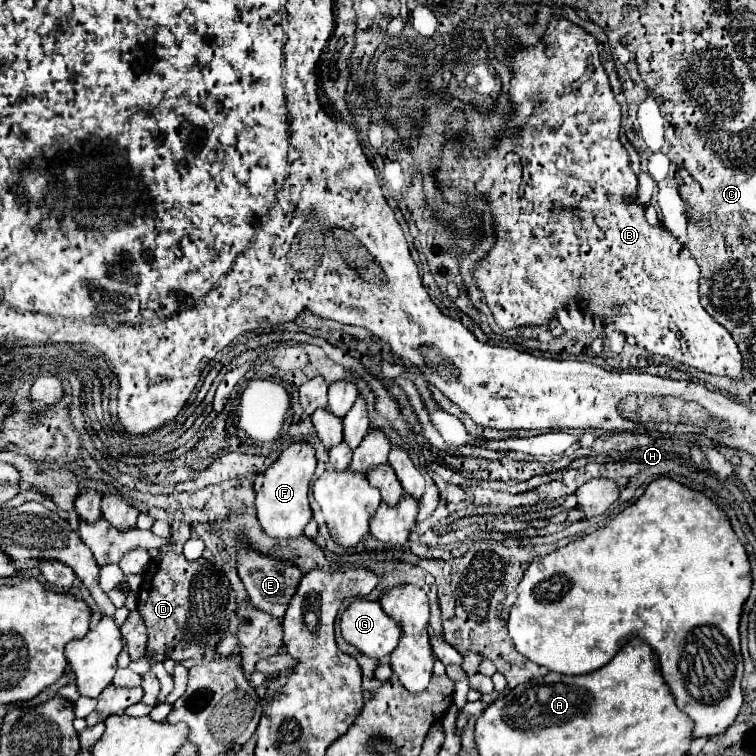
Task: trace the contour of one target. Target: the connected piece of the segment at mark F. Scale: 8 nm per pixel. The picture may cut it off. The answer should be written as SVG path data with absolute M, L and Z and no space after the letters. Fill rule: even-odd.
M292 444L280 458L264 472L262 490L256 494L256 512L262 530L270 538L298 538L304 534L304 526L312 520L312 510L308 504L308 488L314 476L316 456L310 444Z

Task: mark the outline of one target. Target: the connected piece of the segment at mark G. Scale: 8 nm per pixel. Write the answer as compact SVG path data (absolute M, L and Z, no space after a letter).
M356 600L348 606L348 610L342 614L340 620L340 632L350 646L354 646L358 652L374 660L388 656L400 640L400 628L384 614L378 602L370 602L370 600Z

